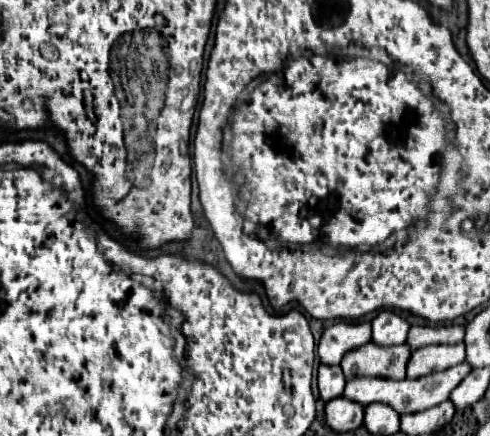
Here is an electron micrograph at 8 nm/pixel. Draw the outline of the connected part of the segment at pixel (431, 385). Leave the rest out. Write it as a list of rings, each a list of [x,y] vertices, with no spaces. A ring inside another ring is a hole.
[[[462,361],[446,371],[438,371],[438,373],[430,373],[430,375],[424,375],[424,377],[418,377],[418,379],[402,379],[402,381],[396,381],[396,379],[386,379],[386,377],[366,377],[366,375],[358,375],[354,379],[350,379],[346,383],[346,389],[344,389],[344,397],[352,399],[352,401],[360,401],[362,405],[370,405],[374,401],[380,401],[380,403],[386,403],[390,407],[394,407],[400,415],[402,413],[416,413],[416,411],[422,411],[422,409],[430,409],[442,401],[446,401],[452,393],[452,389],[472,371],[472,367]]]

